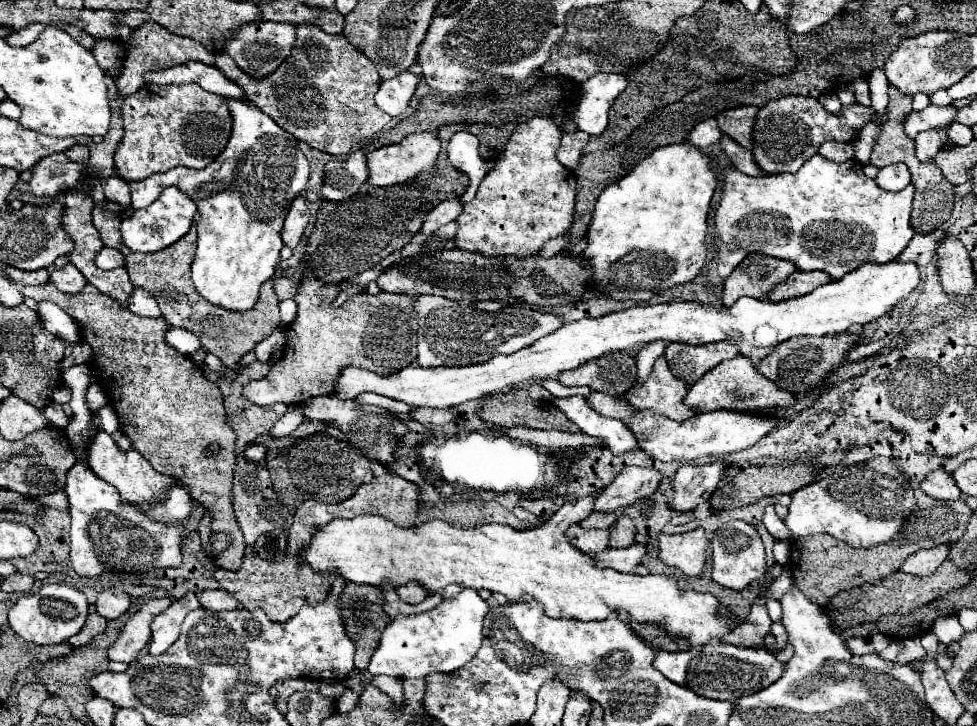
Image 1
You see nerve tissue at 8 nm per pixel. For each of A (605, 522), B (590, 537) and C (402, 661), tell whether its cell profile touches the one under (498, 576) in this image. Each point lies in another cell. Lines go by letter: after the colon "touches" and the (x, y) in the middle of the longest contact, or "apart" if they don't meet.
A: touches (584, 517)
B: touches (572, 543)
C: touches (470, 588)

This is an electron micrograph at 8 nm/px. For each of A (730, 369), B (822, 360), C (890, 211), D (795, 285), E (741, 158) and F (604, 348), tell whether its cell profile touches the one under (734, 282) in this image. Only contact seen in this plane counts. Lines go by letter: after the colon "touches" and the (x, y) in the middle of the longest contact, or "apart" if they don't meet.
A: apart
B: apart
C: touches (764, 254)
D: touches (780, 283)
E: apart
F: touches (739, 298)

